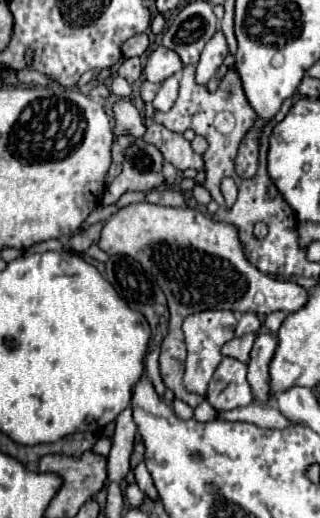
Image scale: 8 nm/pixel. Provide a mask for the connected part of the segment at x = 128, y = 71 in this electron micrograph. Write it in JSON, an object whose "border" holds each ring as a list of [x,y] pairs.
{"border":[[[137,56],[127,58],[127,60],[119,66],[117,74],[123,76],[129,84],[135,84],[135,82],[139,80],[139,76],[141,76],[141,62],[139,62],[139,58],[137,58]]]}

